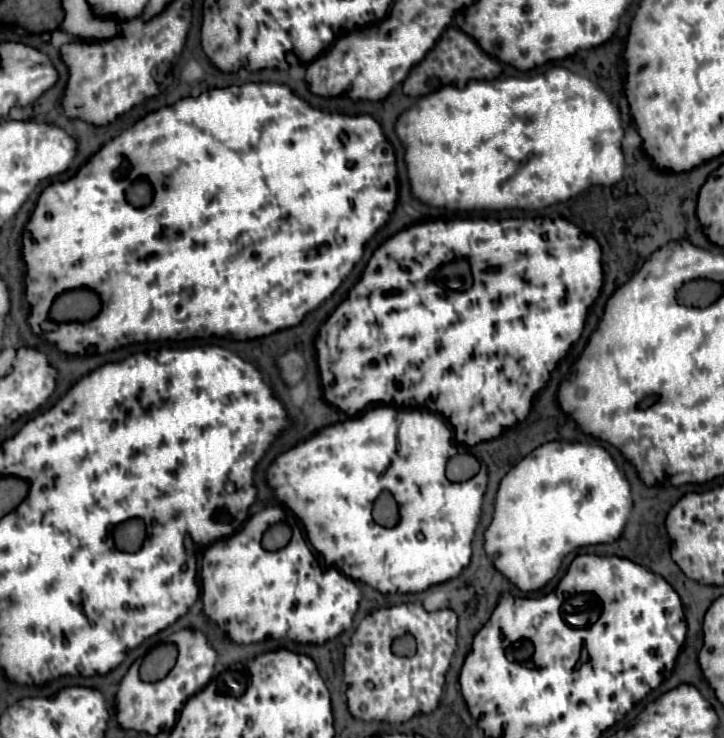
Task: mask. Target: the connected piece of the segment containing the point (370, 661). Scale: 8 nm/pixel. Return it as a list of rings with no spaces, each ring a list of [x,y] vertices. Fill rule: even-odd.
[[[413,602],[379,608],[367,614],[351,636],[343,656],[349,712],[363,721],[405,722],[413,716],[435,710],[443,694],[445,674],[457,648],[455,638],[457,616],[453,610],[427,612],[421,602]],[[403,632],[413,634],[417,642],[413,658],[391,652],[391,642]]]

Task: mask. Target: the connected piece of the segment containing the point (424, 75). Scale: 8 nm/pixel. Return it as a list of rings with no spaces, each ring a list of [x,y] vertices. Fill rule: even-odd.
[[[449,26],[435,48],[411,70],[411,74],[403,82],[403,94],[407,96],[425,96],[429,92],[439,90],[441,86],[457,86],[463,88],[469,80],[495,80],[501,74],[501,66],[497,60],[487,56],[473,38],[461,32],[457,26]]]

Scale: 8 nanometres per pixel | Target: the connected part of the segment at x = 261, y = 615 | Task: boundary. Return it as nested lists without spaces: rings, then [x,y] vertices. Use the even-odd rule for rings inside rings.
[[[279,506],[261,510],[239,532],[209,546],[201,558],[199,580],[205,616],[237,644],[257,644],[283,636],[303,644],[325,644],[351,626],[361,598],[351,578],[317,560],[297,520]],[[285,520],[293,524],[289,544],[277,552],[263,550],[261,536],[267,526]]]

